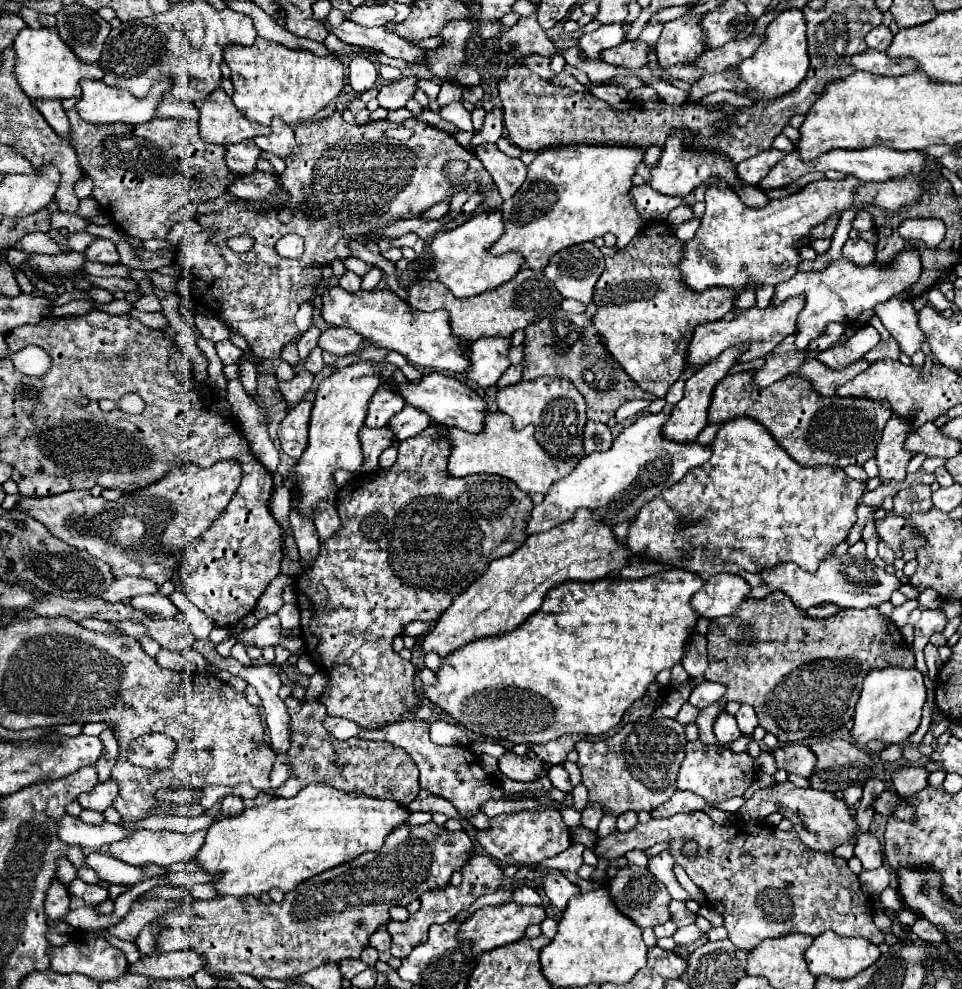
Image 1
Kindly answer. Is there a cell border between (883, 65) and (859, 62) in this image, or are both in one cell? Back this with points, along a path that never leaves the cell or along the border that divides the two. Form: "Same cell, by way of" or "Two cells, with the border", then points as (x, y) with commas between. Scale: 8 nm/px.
Same cell, by way of (871, 58)

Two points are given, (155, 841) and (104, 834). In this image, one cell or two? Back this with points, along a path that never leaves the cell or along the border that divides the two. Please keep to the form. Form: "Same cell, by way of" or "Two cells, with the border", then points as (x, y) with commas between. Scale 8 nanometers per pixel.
Two cells, with the border (110, 845), (114, 842), (125, 841), (125, 839), (128, 839), (130, 836), (135, 835), (137, 831)

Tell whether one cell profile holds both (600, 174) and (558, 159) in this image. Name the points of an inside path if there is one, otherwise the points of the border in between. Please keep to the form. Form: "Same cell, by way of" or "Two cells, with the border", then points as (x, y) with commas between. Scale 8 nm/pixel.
Same cell, by way of (579, 165)

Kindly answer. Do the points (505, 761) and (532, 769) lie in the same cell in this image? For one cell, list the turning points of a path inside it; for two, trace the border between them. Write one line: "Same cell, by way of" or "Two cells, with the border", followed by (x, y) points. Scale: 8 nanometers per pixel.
Same cell, by way of (519, 765)

